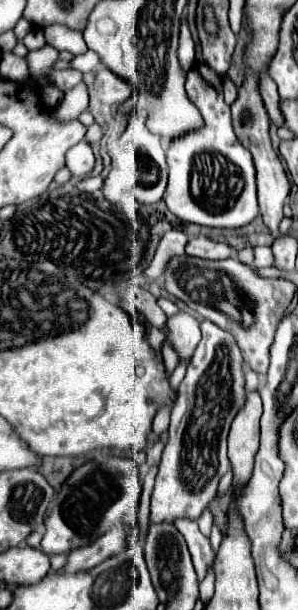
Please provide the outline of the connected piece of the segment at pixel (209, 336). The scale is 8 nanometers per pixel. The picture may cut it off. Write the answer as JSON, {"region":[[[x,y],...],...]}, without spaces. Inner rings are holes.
{"region":[[[202,321],[200,327],[202,341],[190,359],[186,377],[178,389],[178,399],[172,407],[170,439],[164,447],[150,497],[150,523],[174,523],[182,517],[198,519],[214,499],[218,481],[230,467],[226,437],[246,395],[242,355],[230,333],[210,321]]]}

